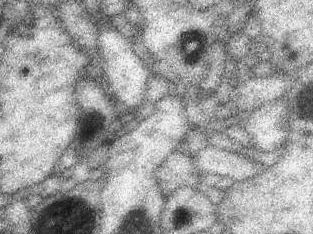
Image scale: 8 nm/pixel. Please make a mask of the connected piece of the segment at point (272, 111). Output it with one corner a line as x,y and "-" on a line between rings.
277,98
269,106
253,111
245,125
245,134
259,150
271,152
285,144
290,116
286,100

